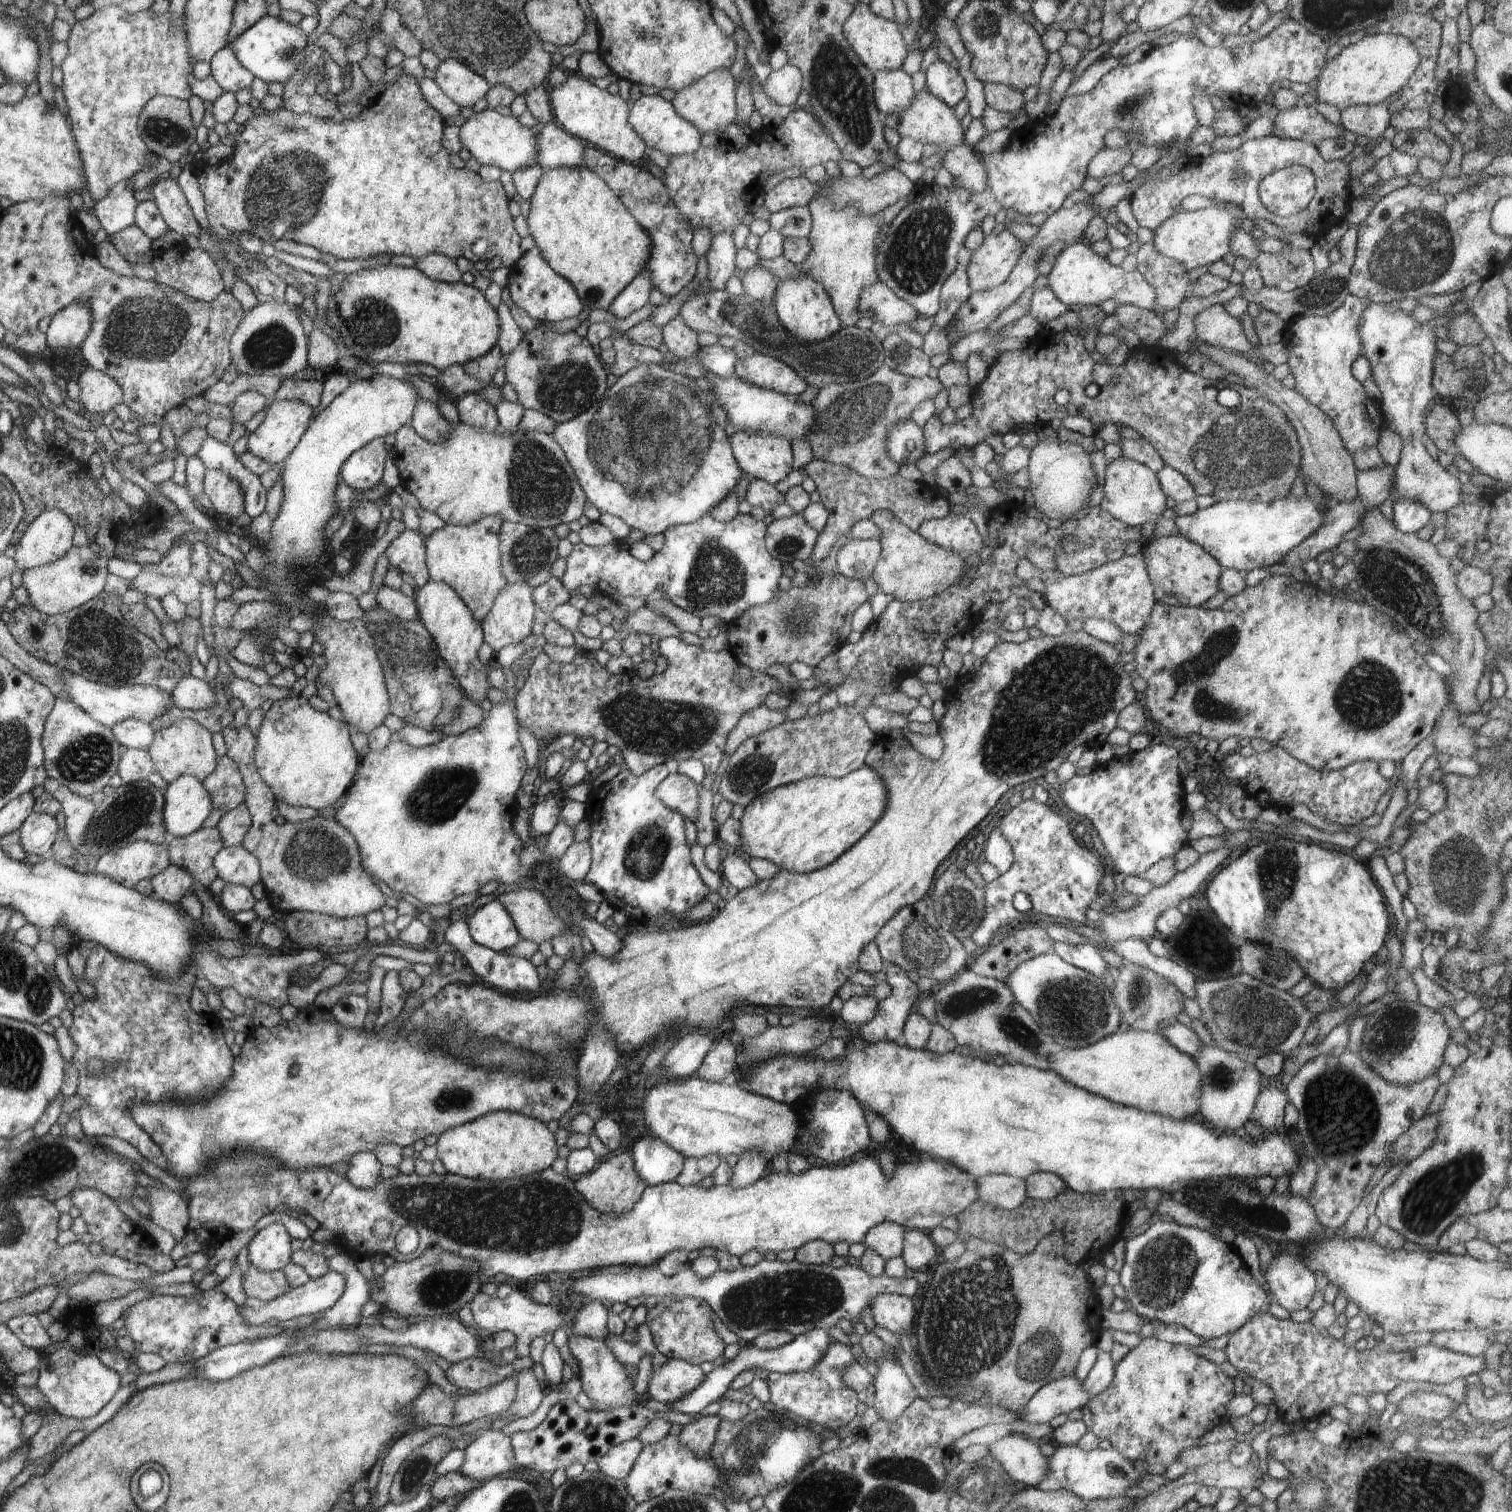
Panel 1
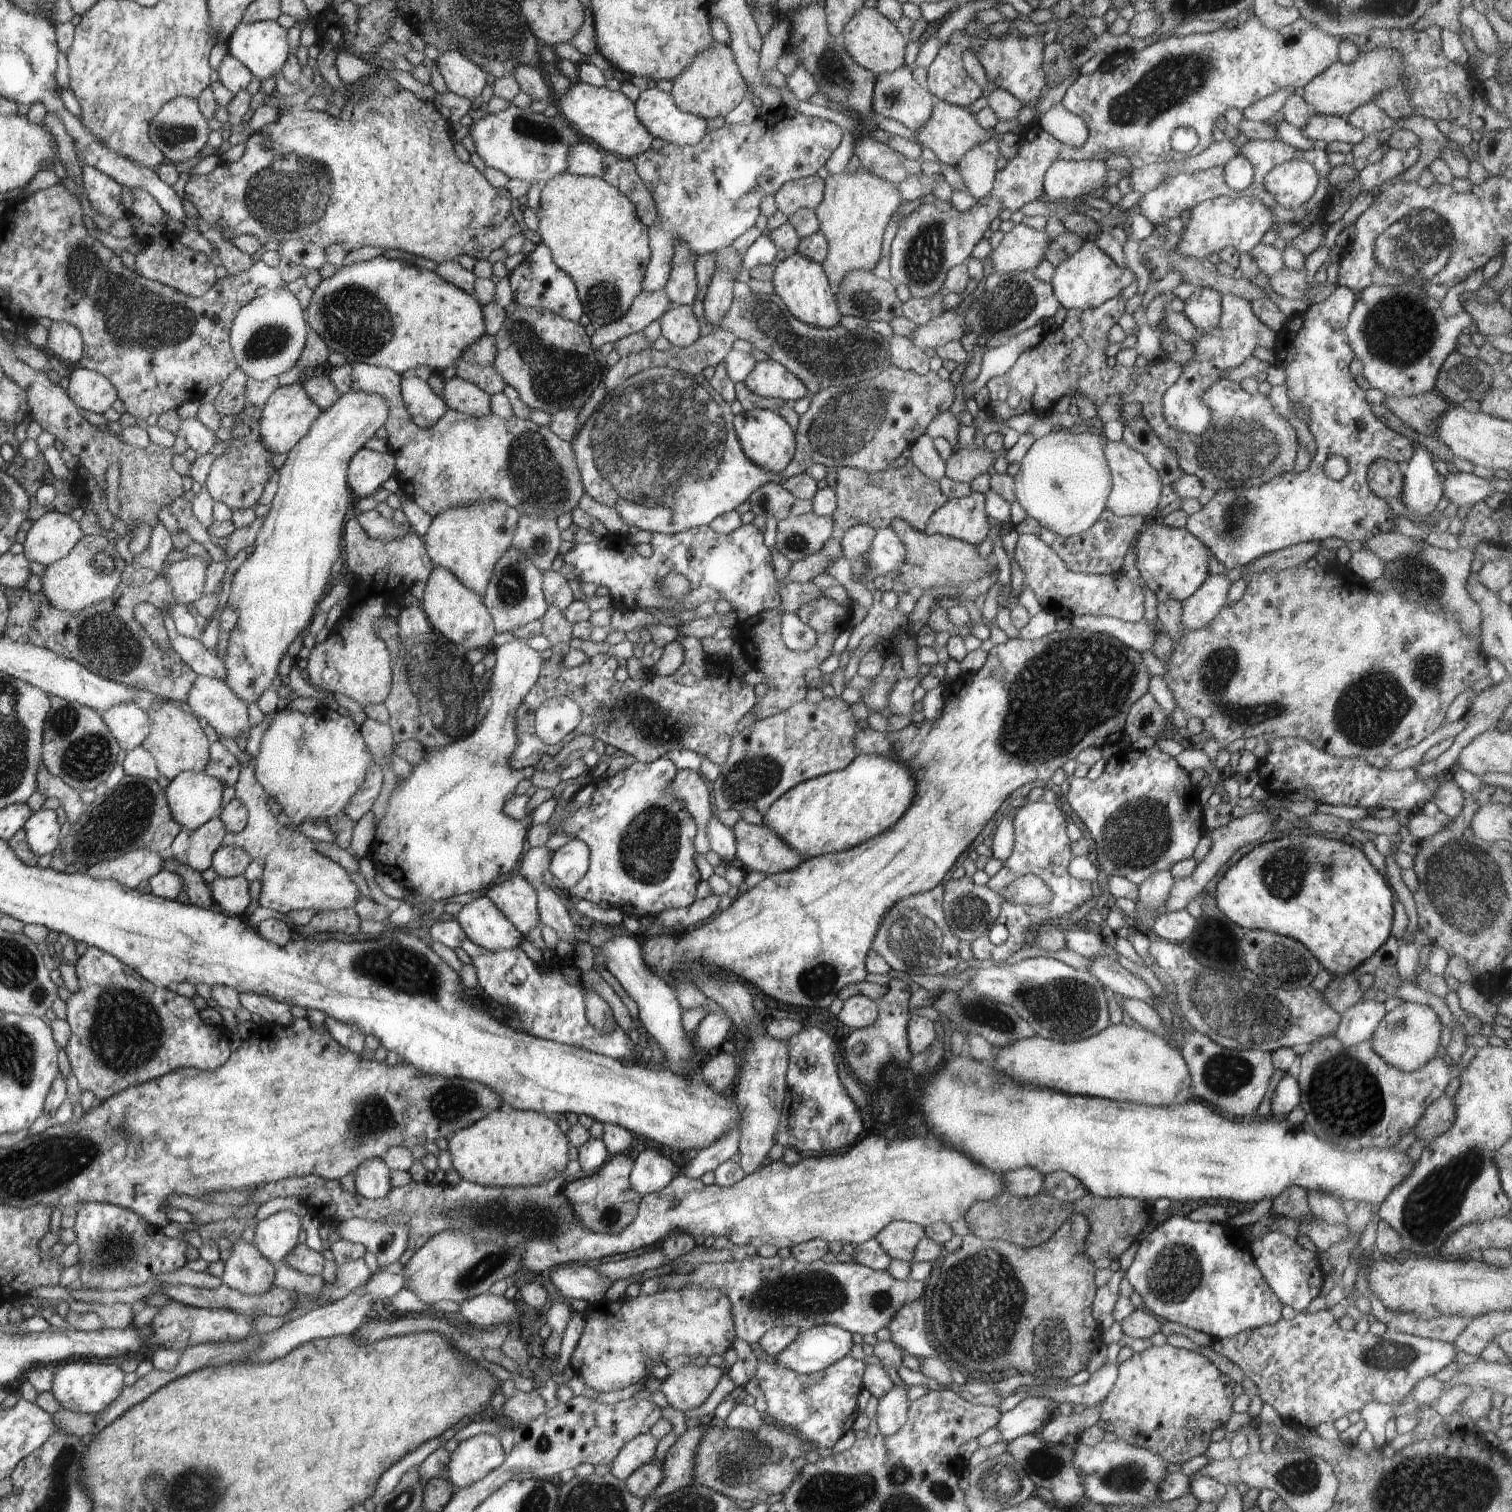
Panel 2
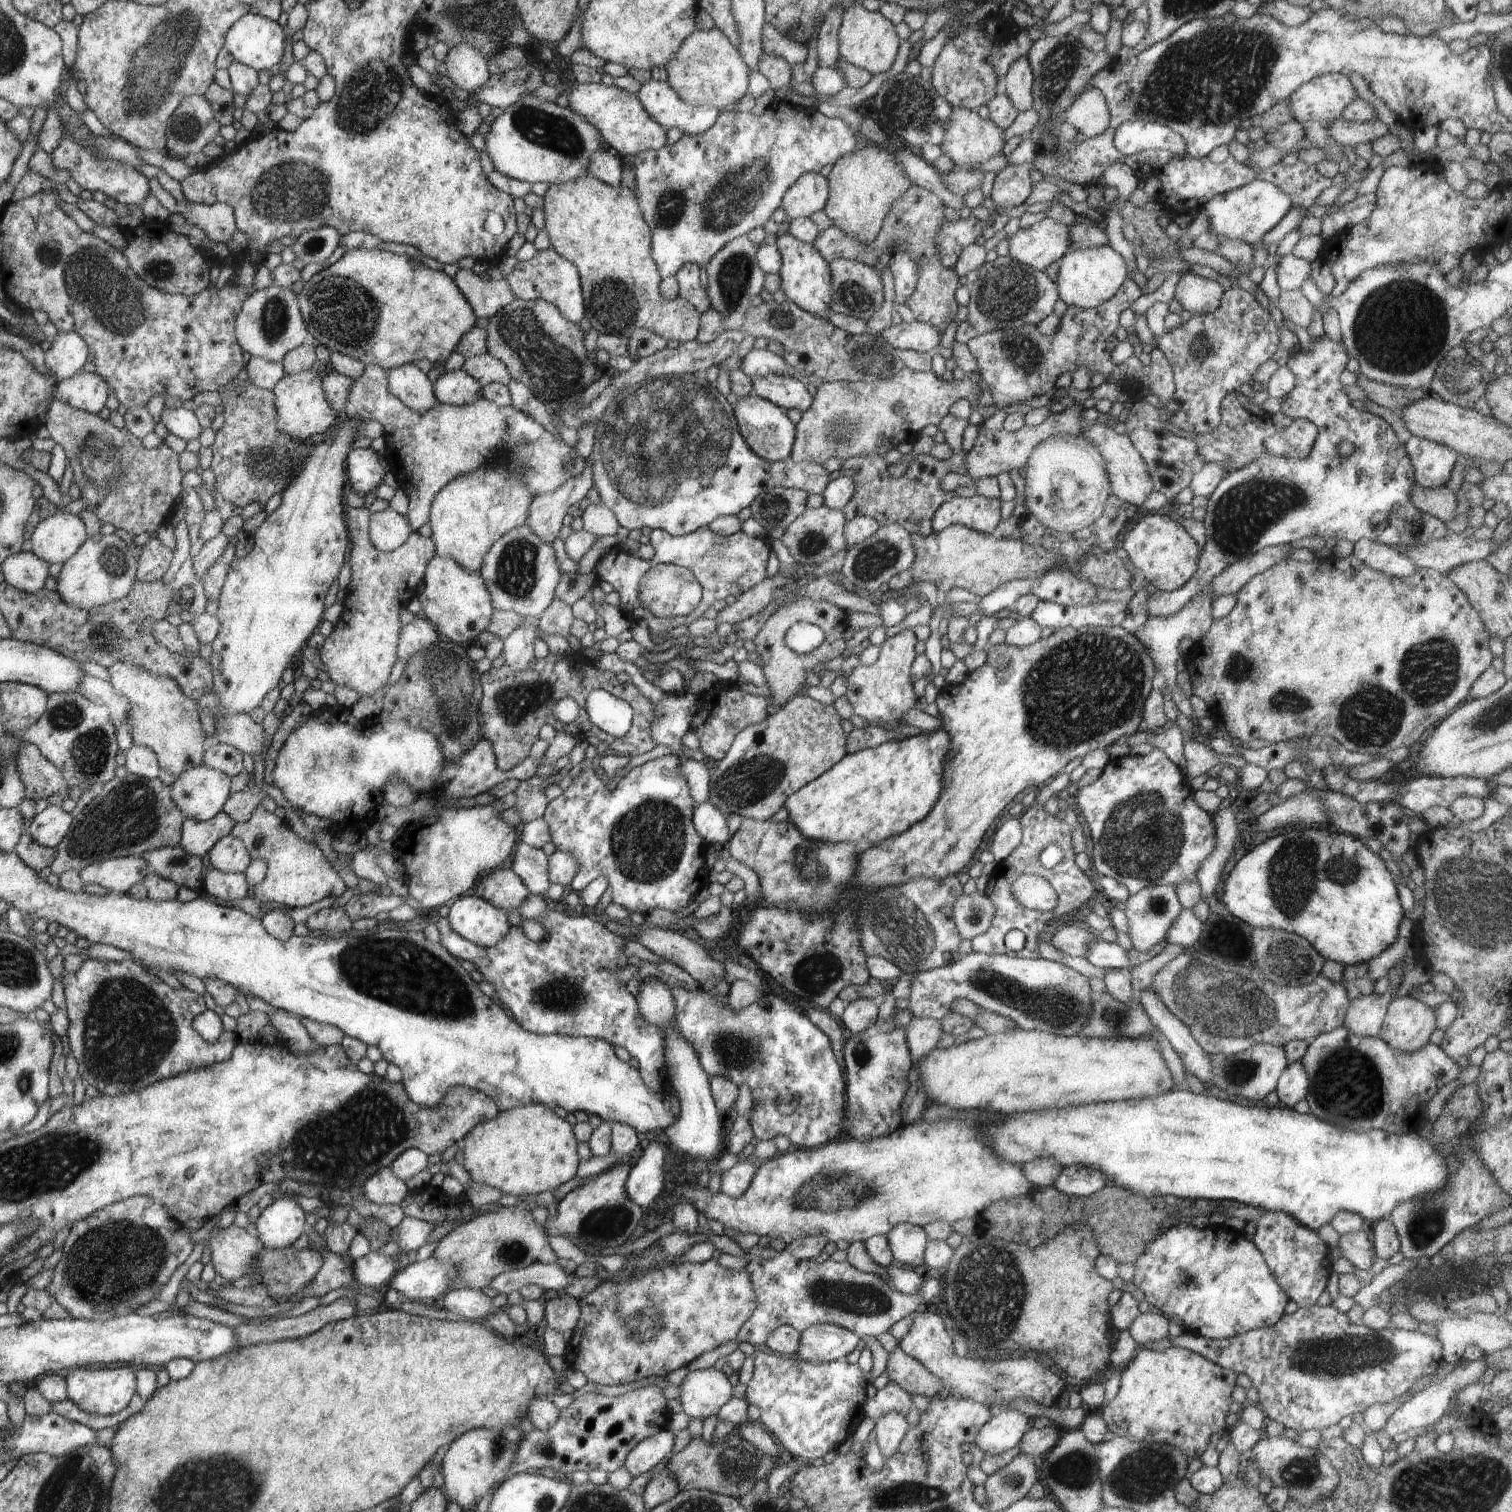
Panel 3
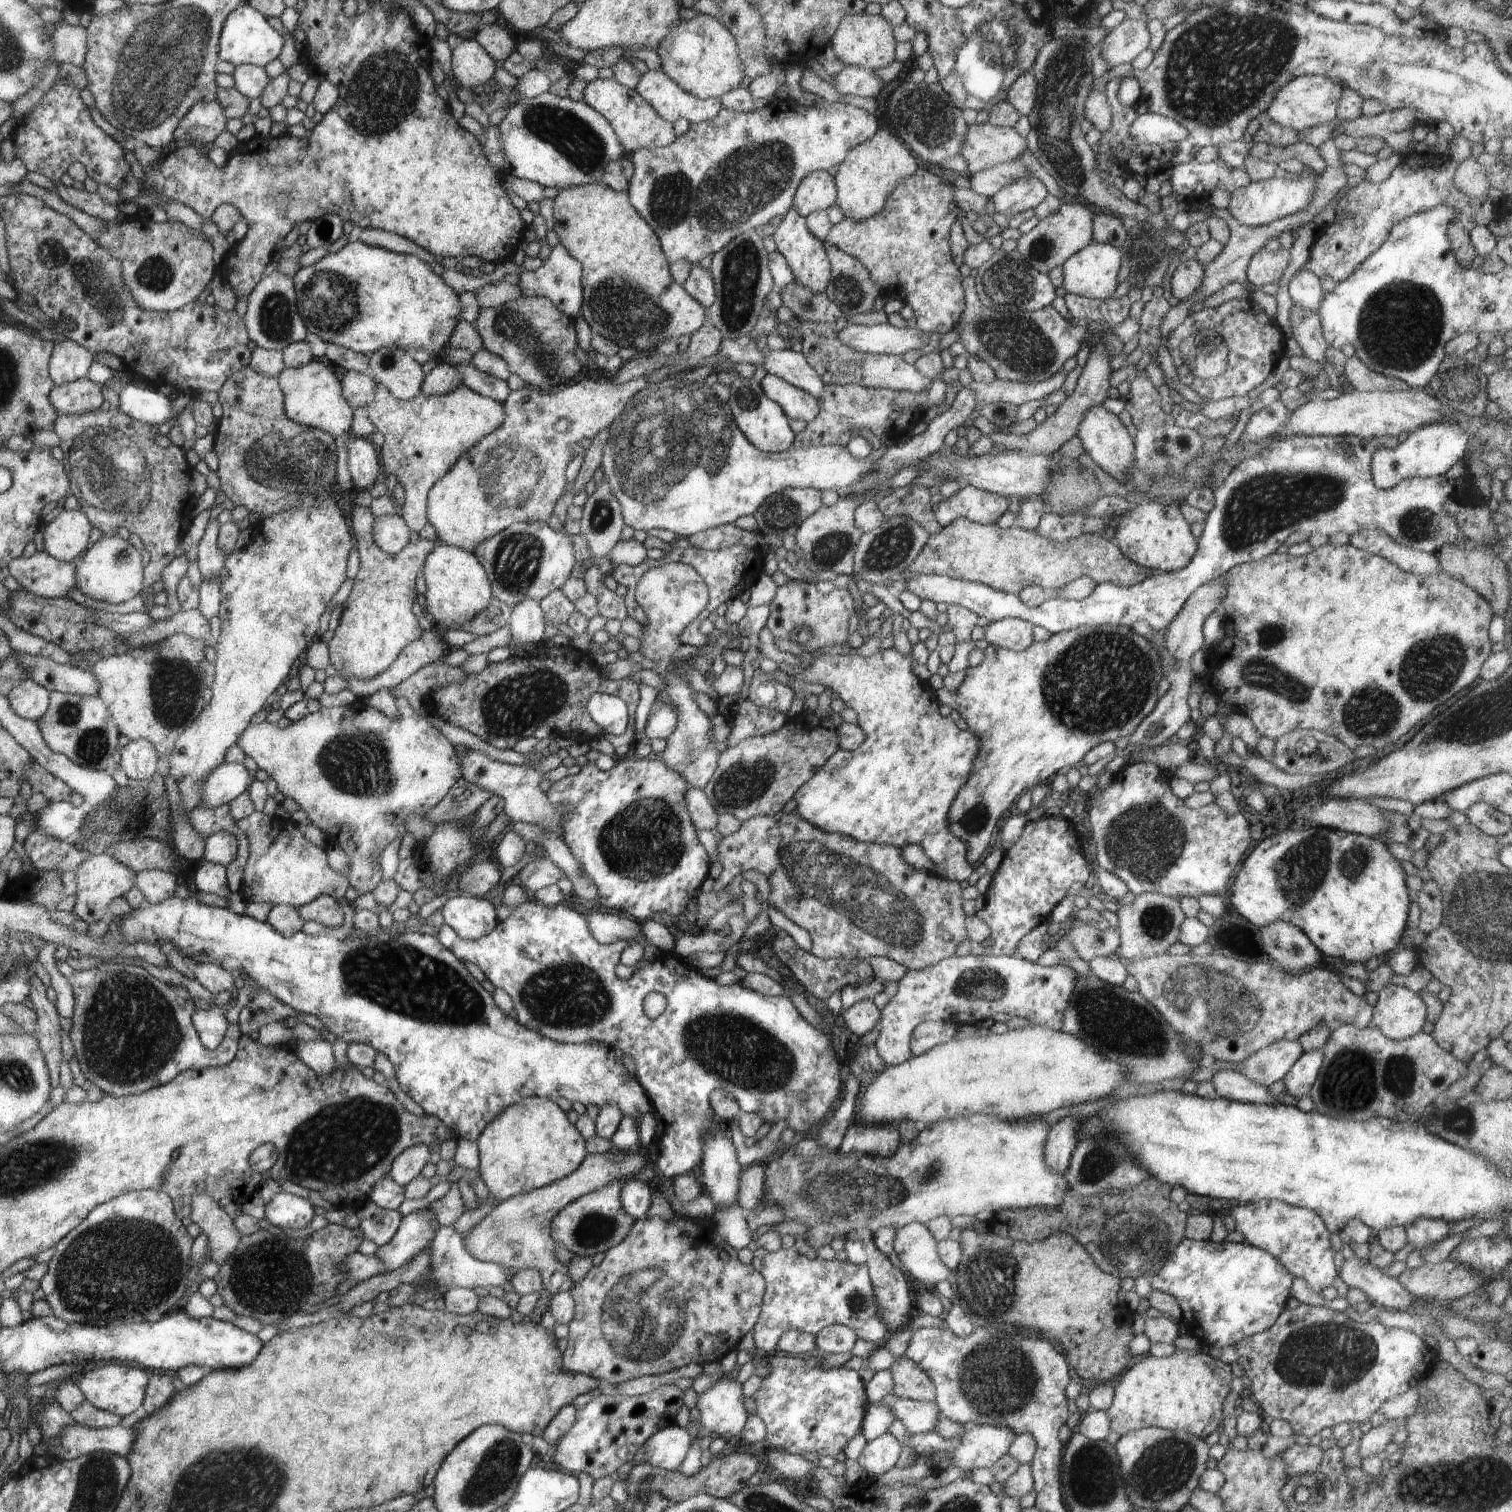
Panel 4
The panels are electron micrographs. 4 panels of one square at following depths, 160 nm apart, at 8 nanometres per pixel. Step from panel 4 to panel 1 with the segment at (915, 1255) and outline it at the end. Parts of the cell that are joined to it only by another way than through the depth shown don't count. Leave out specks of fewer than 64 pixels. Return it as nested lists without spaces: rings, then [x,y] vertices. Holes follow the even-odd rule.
[[[884,1221],[866,1233],[862,1243],[866,1249],[873,1250],[887,1261],[901,1256],[905,1230],[899,1224]]]

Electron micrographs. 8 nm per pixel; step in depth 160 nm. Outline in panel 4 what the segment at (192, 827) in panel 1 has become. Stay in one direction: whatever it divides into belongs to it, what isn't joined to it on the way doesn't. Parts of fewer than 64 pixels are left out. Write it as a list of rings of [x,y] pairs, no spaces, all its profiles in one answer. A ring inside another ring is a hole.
[[[222,763],[218,765],[205,781],[201,782],[201,804],[198,807],[204,805],[206,808],[215,809],[222,805],[228,804],[236,795],[242,794],[248,790],[246,786],[250,782],[250,774],[244,765],[235,765],[232,763]]]

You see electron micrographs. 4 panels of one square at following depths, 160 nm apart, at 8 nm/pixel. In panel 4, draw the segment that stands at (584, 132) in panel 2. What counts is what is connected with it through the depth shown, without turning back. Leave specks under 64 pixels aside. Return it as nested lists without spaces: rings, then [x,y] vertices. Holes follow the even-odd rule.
[[[598,77],[596,80],[589,82],[584,89],[583,101],[601,115],[604,115],[608,122],[612,124],[626,155],[630,155],[636,149],[641,148],[659,149],[671,145],[677,140],[673,123],[663,119],[654,106],[647,103],[636,89],[628,89],[618,83],[614,77],[611,79]]]

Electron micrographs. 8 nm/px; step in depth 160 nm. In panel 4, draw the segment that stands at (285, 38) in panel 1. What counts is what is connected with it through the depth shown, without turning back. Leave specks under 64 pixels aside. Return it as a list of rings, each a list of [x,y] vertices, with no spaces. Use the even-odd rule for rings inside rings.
[[[246,4],[239,6],[226,17],[225,26],[220,36],[220,61],[232,64],[249,64],[265,68],[272,60],[278,58],[282,52],[282,36],[268,24],[266,17],[252,6]]]

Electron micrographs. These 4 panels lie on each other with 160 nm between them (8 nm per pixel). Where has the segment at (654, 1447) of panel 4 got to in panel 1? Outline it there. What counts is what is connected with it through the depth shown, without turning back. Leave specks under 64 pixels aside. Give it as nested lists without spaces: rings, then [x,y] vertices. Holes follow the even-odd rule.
[[[638,1439],[621,1442],[613,1446],[604,1456],[597,1461],[599,1470],[610,1478],[623,1481],[632,1470],[634,1461],[642,1452],[645,1444]]]

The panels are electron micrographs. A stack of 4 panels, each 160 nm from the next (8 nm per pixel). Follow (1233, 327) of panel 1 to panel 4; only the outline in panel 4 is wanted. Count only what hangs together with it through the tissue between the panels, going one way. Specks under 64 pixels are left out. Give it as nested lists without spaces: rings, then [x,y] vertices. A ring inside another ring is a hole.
[[[1196,259],[1180,262],[1170,280],[1171,297],[1183,301],[1195,295],[1202,286],[1205,267]]]

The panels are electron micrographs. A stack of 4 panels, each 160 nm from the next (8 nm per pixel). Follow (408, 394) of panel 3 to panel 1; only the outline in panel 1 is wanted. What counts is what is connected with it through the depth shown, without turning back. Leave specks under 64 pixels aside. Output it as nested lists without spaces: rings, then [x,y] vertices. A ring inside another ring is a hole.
[[[423,399],[418,401],[416,412],[409,426],[431,443],[443,443],[451,433],[450,424],[442,418],[436,404]]]

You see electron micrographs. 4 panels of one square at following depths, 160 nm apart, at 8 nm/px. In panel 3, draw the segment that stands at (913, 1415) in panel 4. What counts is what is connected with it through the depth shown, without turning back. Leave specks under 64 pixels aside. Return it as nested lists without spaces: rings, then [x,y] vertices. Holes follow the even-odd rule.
[[[889,1380],[884,1388],[872,1391],[872,1397],[864,1401],[863,1407],[865,1416],[877,1421],[892,1411],[906,1417],[913,1405],[910,1393],[897,1382]]]

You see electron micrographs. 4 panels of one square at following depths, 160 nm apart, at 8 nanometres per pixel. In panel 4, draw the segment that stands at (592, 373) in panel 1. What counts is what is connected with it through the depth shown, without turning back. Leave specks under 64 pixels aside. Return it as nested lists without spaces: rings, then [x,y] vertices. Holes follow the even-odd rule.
[[[519,296],[516,300],[505,302],[497,307],[482,309],[474,326],[483,340],[483,348],[503,358],[512,376],[520,376],[525,383],[531,384],[534,388],[551,391],[558,388],[558,384],[565,384],[568,380],[572,380],[582,370],[583,364],[580,364],[574,356],[574,350],[578,348],[574,322],[549,298]]]

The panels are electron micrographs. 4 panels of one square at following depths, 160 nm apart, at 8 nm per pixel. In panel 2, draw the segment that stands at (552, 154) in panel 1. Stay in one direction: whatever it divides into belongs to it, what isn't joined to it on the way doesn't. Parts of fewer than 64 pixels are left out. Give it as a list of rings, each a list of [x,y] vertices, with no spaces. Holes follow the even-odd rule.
[[[588,140],[578,141],[569,154],[568,172],[573,175],[600,177],[603,173],[604,151]]]

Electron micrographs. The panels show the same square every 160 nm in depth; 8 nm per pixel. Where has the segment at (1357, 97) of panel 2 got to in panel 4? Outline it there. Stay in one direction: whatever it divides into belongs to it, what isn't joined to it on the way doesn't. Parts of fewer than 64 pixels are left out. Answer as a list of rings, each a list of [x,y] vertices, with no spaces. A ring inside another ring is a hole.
[[[1299,76],[1277,92],[1275,99],[1266,110],[1265,116],[1275,120],[1280,126],[1292,127],[1298,131],[1330,122],[1339,122],[1337,106],[1343,90],[1344,86],[1340,86],[1327,76]]]

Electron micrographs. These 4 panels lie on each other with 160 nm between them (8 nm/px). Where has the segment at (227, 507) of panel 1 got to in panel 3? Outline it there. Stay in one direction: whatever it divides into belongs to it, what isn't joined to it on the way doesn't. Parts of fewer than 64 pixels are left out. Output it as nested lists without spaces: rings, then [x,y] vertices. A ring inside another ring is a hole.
[[[247,380],[244,389],[220,390],[225,424],[216,432],[211,446],[212,472],[215,474],[215,488],[222,498],[235,507],[244,508],[252,502],[265,506],[271,496],[285,492],[290,481],[312,453],[312,442],[304,446],[302,440],[294,439],[277,426],[277,408],[273,391],[260,389]]]

